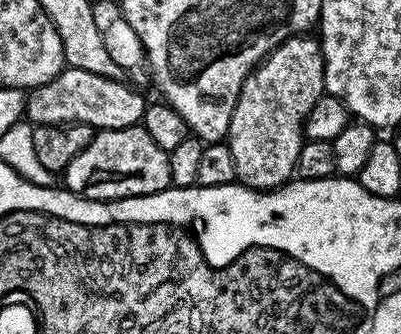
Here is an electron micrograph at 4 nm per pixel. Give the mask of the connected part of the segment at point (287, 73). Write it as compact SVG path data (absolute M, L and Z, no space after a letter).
M314 36L290 37L256 65L254 71L245 79L241 95L237 95L233 119L229 123L229 131L225 138L229 151L233 151L238 184L266 191L278 189L280 185L287 184L296 176L295 164L297 155L301 155L301 147L305 140L307 116L309 111L313 111L313 103L317 103L317 99L323 96L323 50Z

